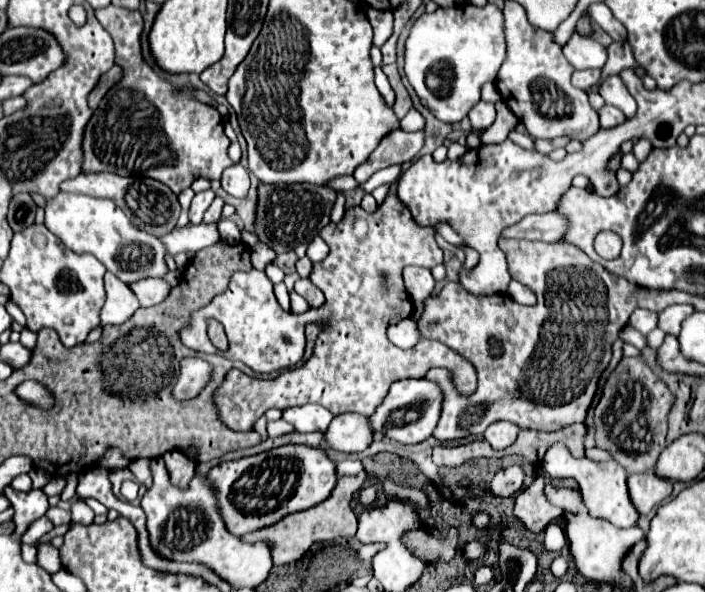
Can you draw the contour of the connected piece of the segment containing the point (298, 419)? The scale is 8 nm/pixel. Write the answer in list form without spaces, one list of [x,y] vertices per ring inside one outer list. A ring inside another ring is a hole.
[[[303,405],[303,407],[293,407],[283,411],[283,417],[295,425],[297,431],[323,431],[325,429],[325,407],[319,405]]]

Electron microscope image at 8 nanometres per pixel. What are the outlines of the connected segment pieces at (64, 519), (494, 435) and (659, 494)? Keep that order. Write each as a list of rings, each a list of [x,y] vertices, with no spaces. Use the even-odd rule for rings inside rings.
[[[51,507],[47,511],[47,517],[55,523],[55,525],[69,525],[71,523],[71,513],[65,511],[65,509],[59,509],[59,507]]]
[[[497,421],[493,425],[489,425],[483,433],[485,441],[493,447],[493,449],[505,449],[509,445],[513,445],[513,441],[519,435],[519,427],[509,423],[509,421]]]
[[[639,473],[627,477],[629,499],[633,501],[639,515],[647,515],[655,505],[667,499],[673,491],[673,483],[657,477],[655,473]]]

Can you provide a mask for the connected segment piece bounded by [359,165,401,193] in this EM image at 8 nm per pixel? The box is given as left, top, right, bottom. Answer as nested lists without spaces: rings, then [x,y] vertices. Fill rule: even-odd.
[[[389,165],[385,169],[379,169],[377,173],[373,173],[369,177],[369,181],[365,181],[363,185],[359,185],[365,193],[371,193],[373,189],[381,187],[381,185],[393,185],[401,175],[401,165]]]

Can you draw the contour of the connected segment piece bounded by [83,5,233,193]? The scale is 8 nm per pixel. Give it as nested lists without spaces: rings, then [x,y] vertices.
[[[115,5],[103,7],[95,11],[97,21],[105,27],[105,31],[113,37],[115,43],[115,63],[123,67],[123,79],[103,97],[99,109],[93,113],[89,125],[85,127],[83,137],[83,173],[99,173],[111,171],[121,175],[147,175],[171,187],[173,193],[181,193],[187,189],[197,177],[205,179],[219,179],[223,169],[233,165],[227,155],[229,139],[223,133],[223,119],[219,111],[211,105],[203,105],[193,101],[189,95],[181,95],[171,83],[165,81],[161,71],[143,63],[139,37],[143,31],[143,19],[139,11],[127,11]]]

